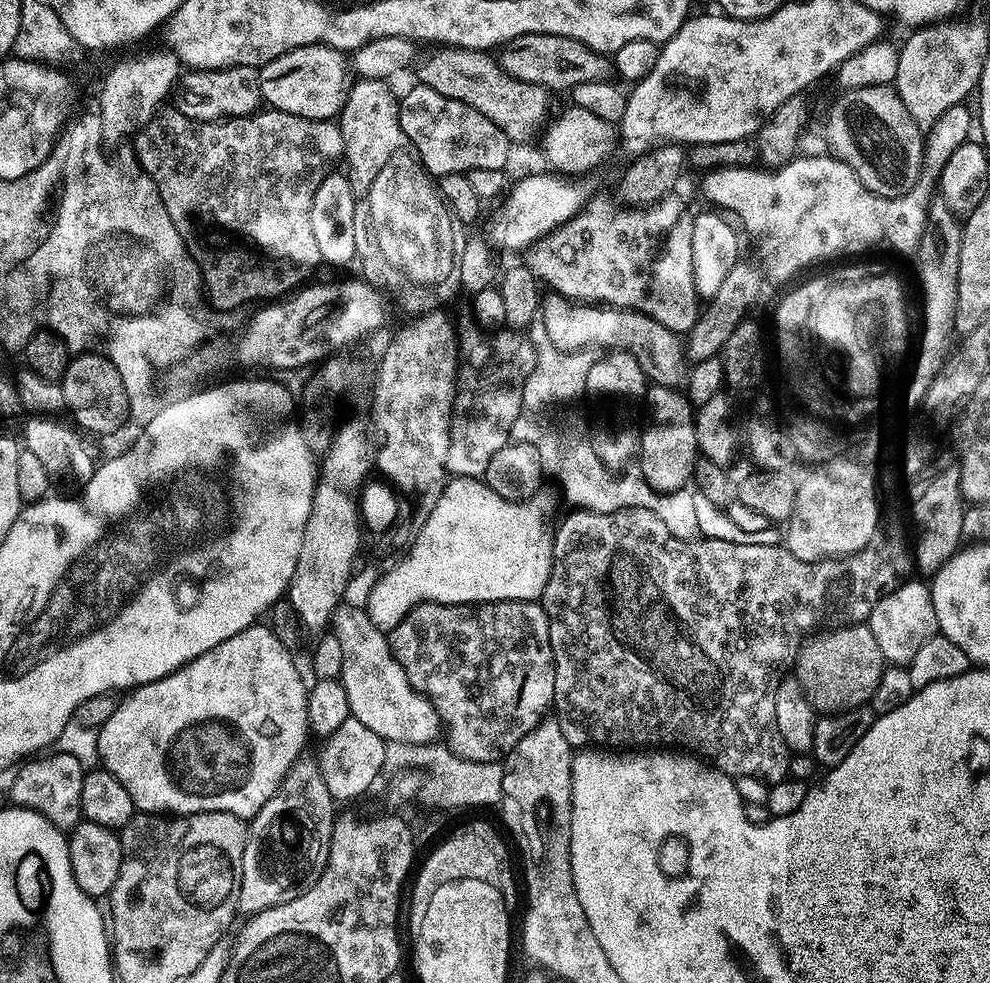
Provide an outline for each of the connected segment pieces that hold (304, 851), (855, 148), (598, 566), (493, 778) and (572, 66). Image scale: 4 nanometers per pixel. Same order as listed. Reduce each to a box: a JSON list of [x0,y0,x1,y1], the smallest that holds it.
[[236,754,338,914],[824,85,925,196],[539,508,914,785],[385,742,504,810],[498,35,610,93]]

